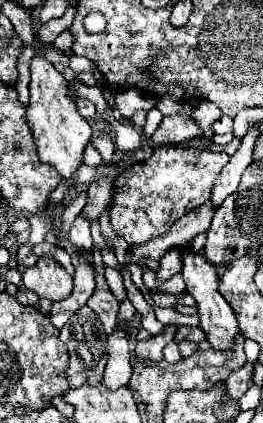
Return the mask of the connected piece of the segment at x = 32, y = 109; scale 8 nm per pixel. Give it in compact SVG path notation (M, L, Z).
M44 55L34 57L30 71L32 71L32 81L30 81L28 125L34 135L38 157L42 163L52 165L70 183L70 187L76 189L78 181L74 179L74 173L82 165L84 149L92 137L92 127L88 125L86 119L80 117L74 101L68 97L68 89L62 73L58 73L54 65L50 65L44 59Z

